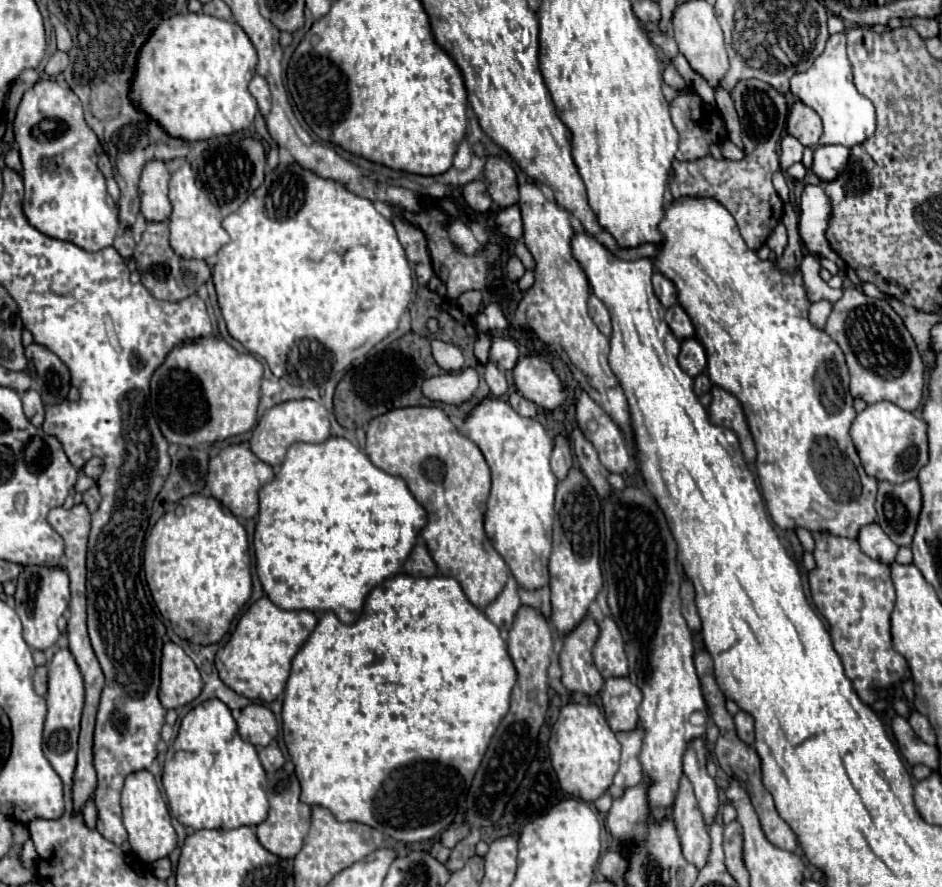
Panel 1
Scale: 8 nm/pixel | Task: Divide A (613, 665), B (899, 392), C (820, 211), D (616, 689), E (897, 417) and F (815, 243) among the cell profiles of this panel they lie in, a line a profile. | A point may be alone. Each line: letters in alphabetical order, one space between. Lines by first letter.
A
B
C F
D
E

